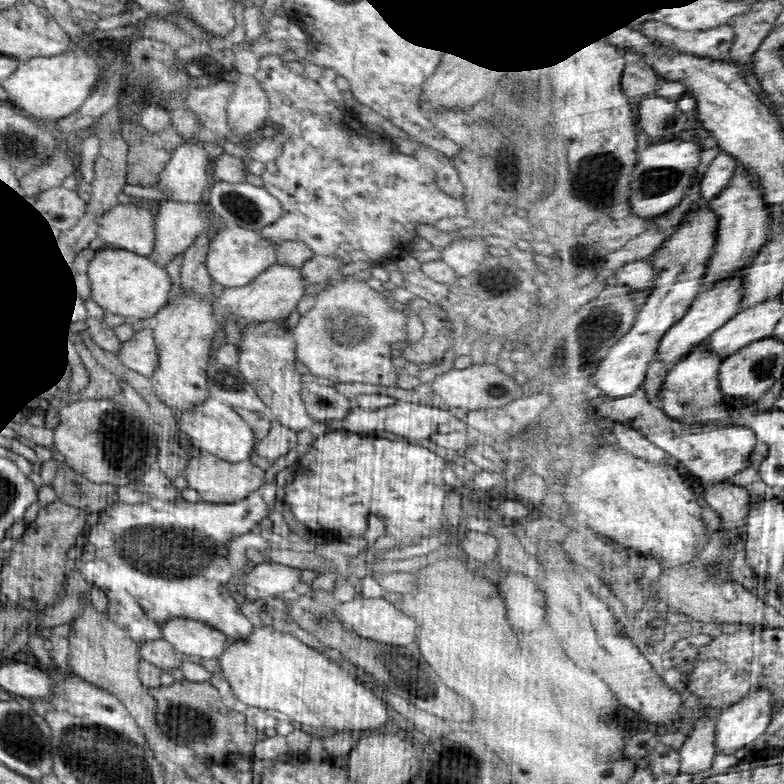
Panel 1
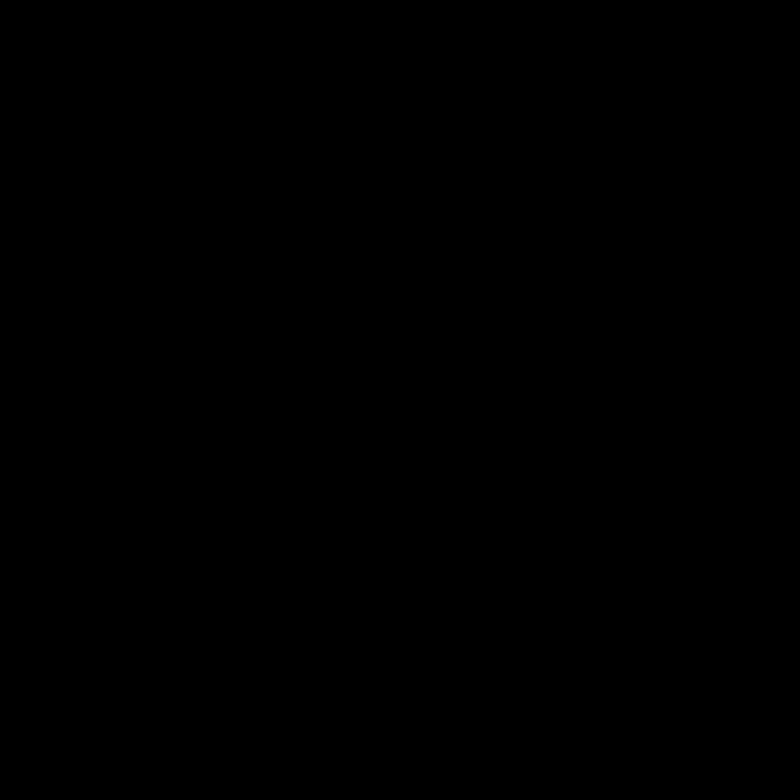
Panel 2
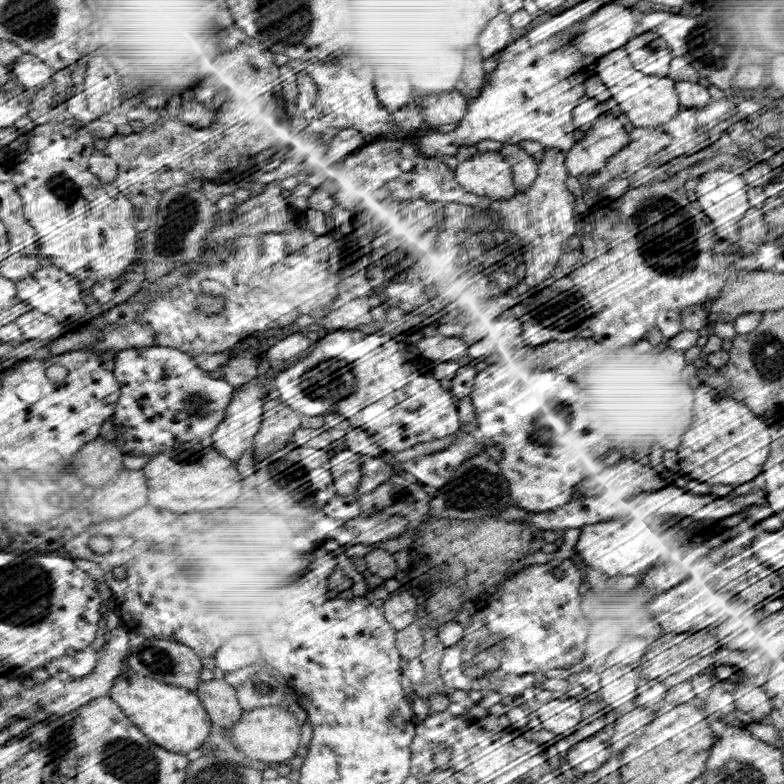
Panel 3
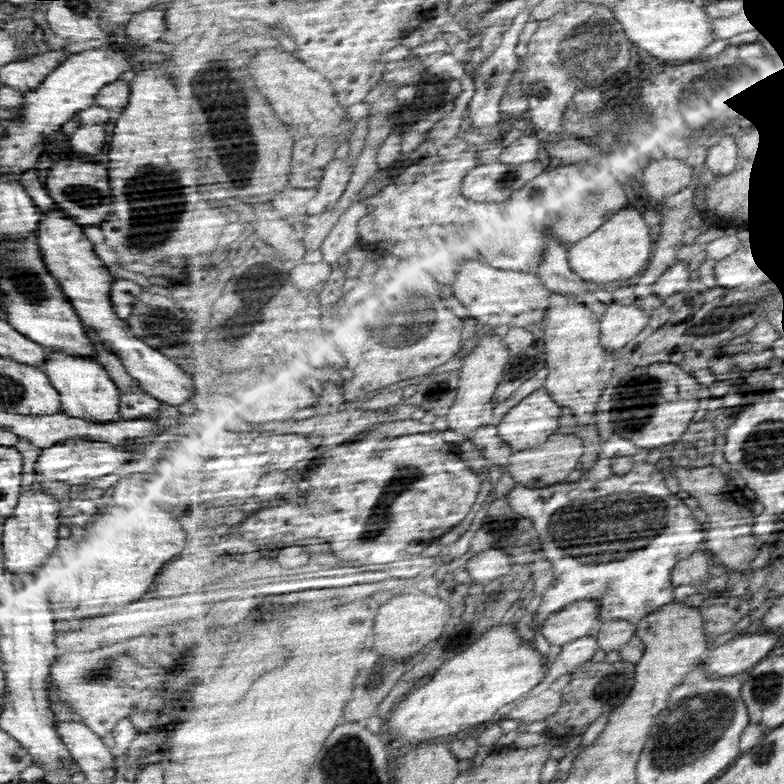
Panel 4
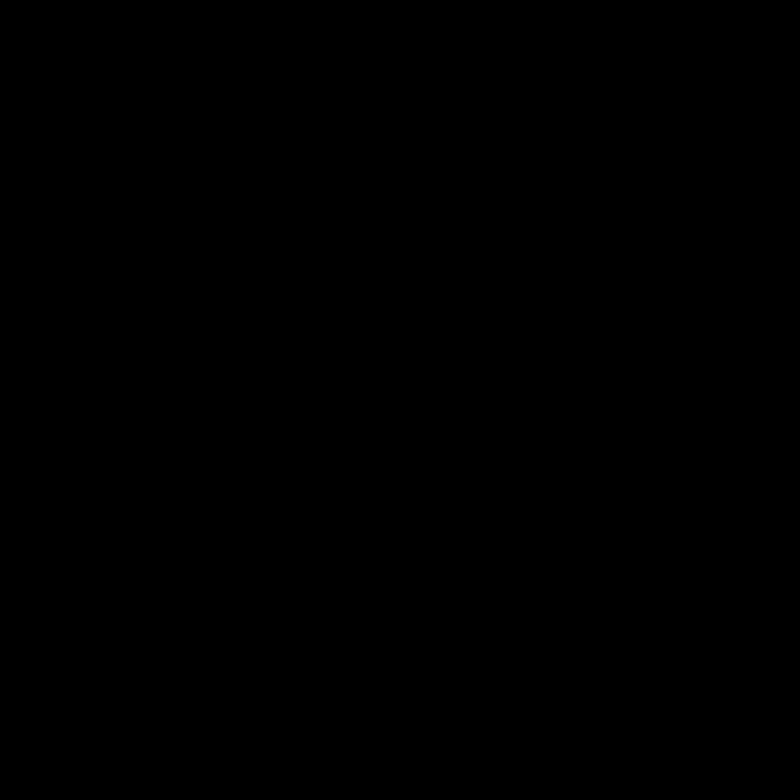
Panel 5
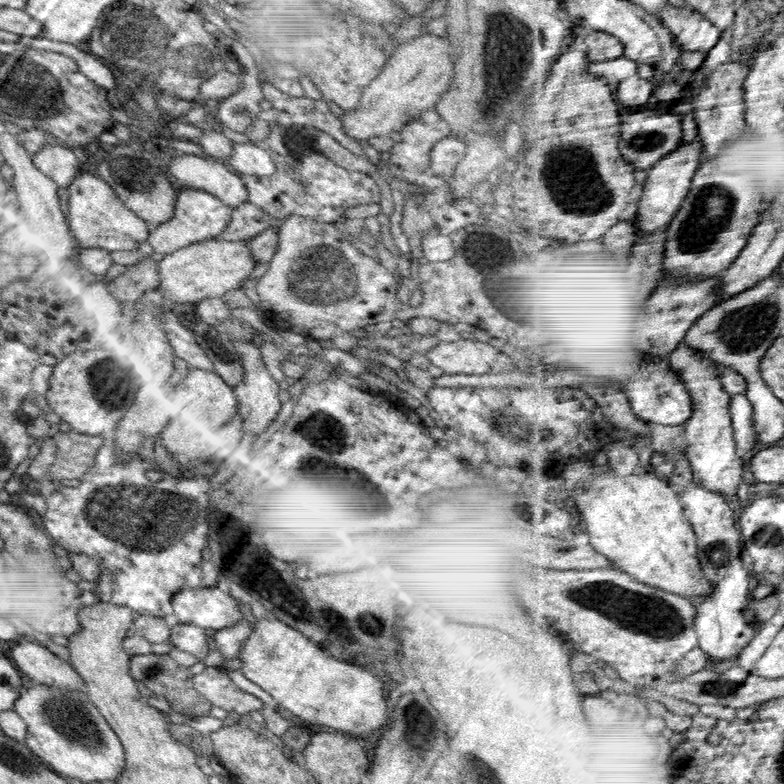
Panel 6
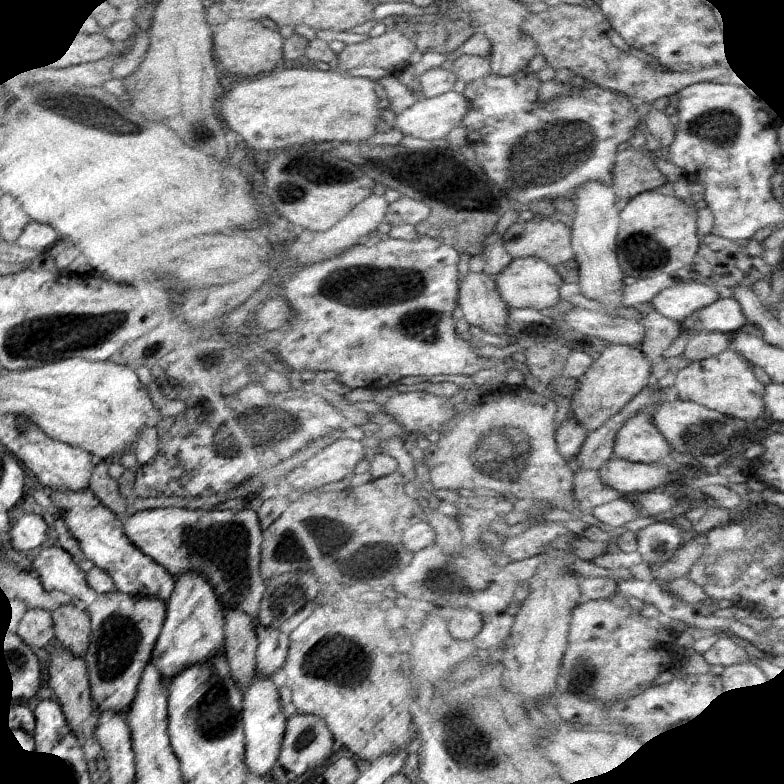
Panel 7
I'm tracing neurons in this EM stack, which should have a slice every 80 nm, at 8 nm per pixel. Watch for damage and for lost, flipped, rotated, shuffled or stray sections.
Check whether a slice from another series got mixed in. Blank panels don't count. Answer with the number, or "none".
3

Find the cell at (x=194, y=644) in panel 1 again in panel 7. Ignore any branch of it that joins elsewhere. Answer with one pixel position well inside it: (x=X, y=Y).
(x=434, y=117)

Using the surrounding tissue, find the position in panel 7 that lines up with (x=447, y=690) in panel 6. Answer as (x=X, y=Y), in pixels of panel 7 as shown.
(x=196, y=172)

